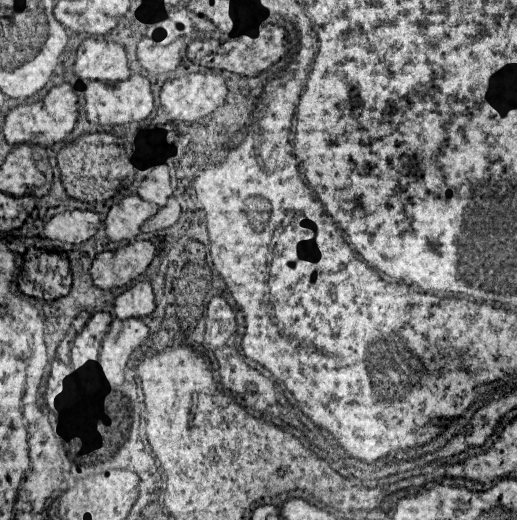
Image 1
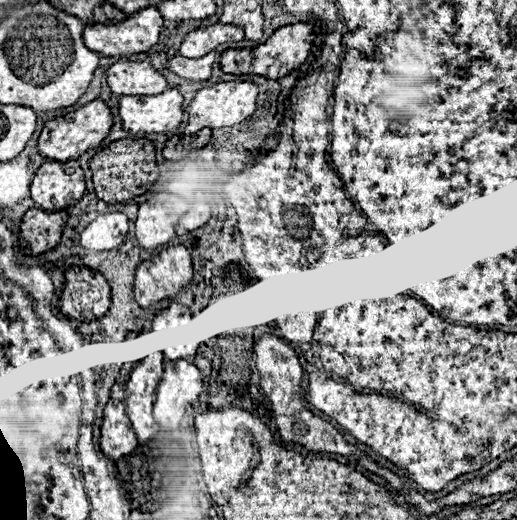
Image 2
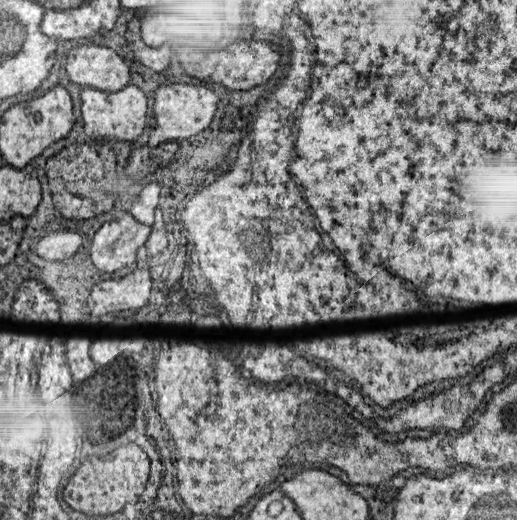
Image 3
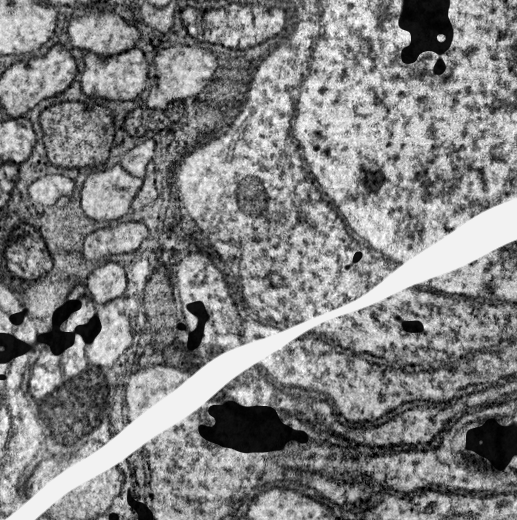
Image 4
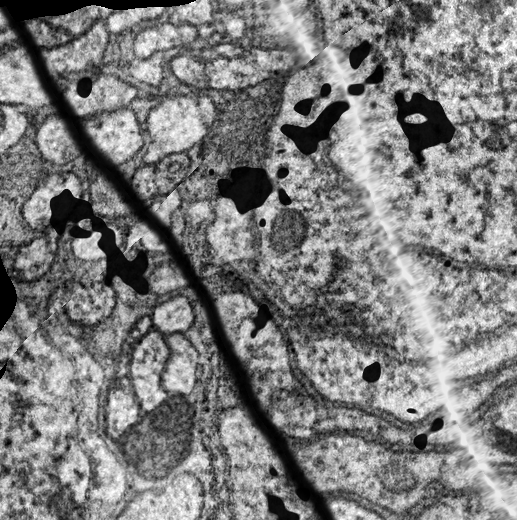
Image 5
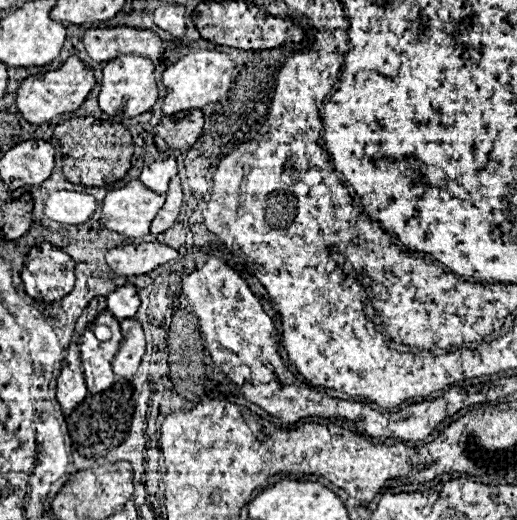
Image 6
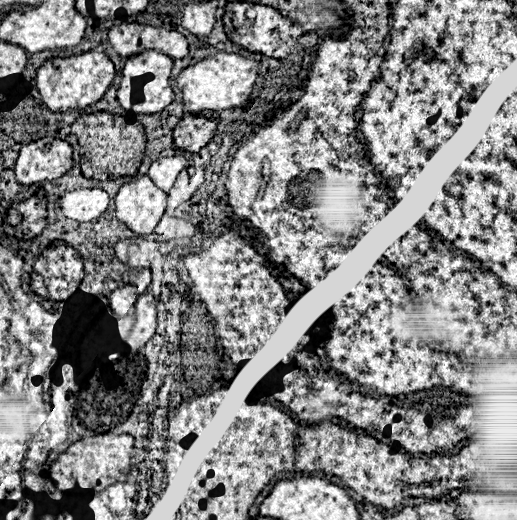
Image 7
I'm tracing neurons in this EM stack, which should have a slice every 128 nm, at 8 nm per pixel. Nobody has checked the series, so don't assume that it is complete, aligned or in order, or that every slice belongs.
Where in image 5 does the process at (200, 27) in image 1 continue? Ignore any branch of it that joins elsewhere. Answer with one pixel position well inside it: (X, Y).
(164, 38)

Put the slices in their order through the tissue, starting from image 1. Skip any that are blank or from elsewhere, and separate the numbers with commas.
1, 2, 3, 4, 5, 6, 7

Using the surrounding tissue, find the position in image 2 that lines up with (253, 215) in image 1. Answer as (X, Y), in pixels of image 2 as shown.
(288, 224)

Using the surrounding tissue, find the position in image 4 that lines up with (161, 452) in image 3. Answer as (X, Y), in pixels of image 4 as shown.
(134, 470)

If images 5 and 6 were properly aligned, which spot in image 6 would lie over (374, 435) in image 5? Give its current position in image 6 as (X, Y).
(345, 423)

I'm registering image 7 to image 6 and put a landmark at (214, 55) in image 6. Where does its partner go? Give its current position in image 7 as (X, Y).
(235, 64)

